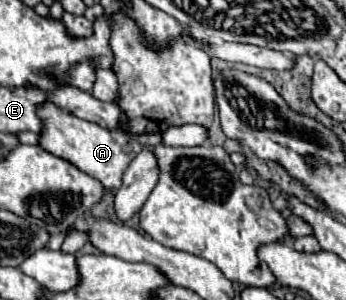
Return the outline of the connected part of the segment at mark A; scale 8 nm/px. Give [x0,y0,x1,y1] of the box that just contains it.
[36,103,142,189]

